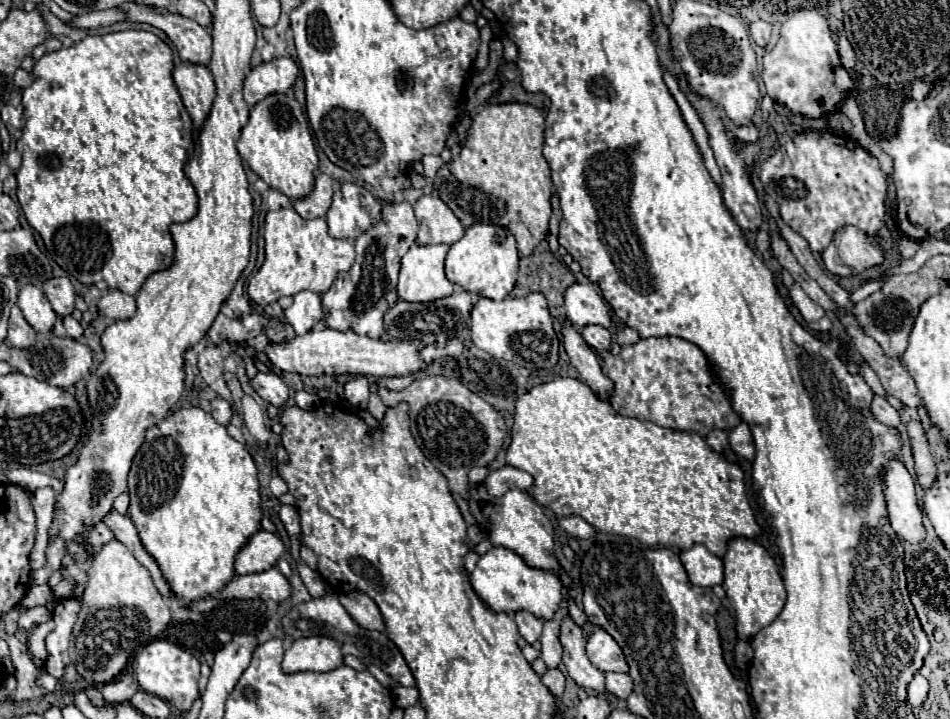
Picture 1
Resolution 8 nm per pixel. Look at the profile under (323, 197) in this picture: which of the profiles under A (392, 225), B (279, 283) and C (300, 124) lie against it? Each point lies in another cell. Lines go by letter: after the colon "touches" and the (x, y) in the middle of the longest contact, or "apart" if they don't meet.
A: apart
B: touches (303, 218)
C: touches (310, 191)

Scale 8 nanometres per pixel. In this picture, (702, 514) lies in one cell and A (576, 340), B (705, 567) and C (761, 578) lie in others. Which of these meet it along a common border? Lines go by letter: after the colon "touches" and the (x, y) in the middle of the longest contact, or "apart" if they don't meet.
A: touches (591, 388)
B: touches (705, 547)
C: touches (736, 537)

